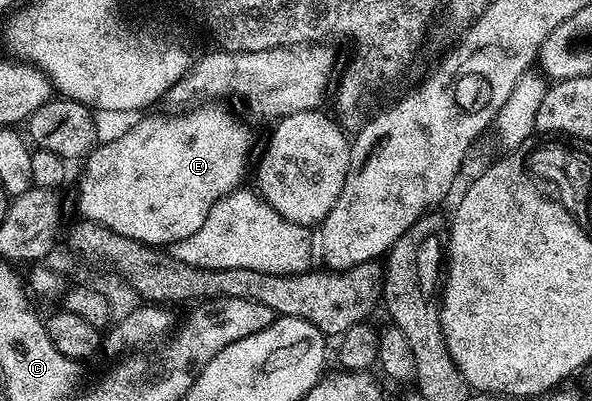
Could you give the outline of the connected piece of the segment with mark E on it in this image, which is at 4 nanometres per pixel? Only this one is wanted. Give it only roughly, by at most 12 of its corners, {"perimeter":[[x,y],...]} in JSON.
{"perimeter":[[219,109],[143,119],[82,164],[79,212],[166,248],[247,171]]}

